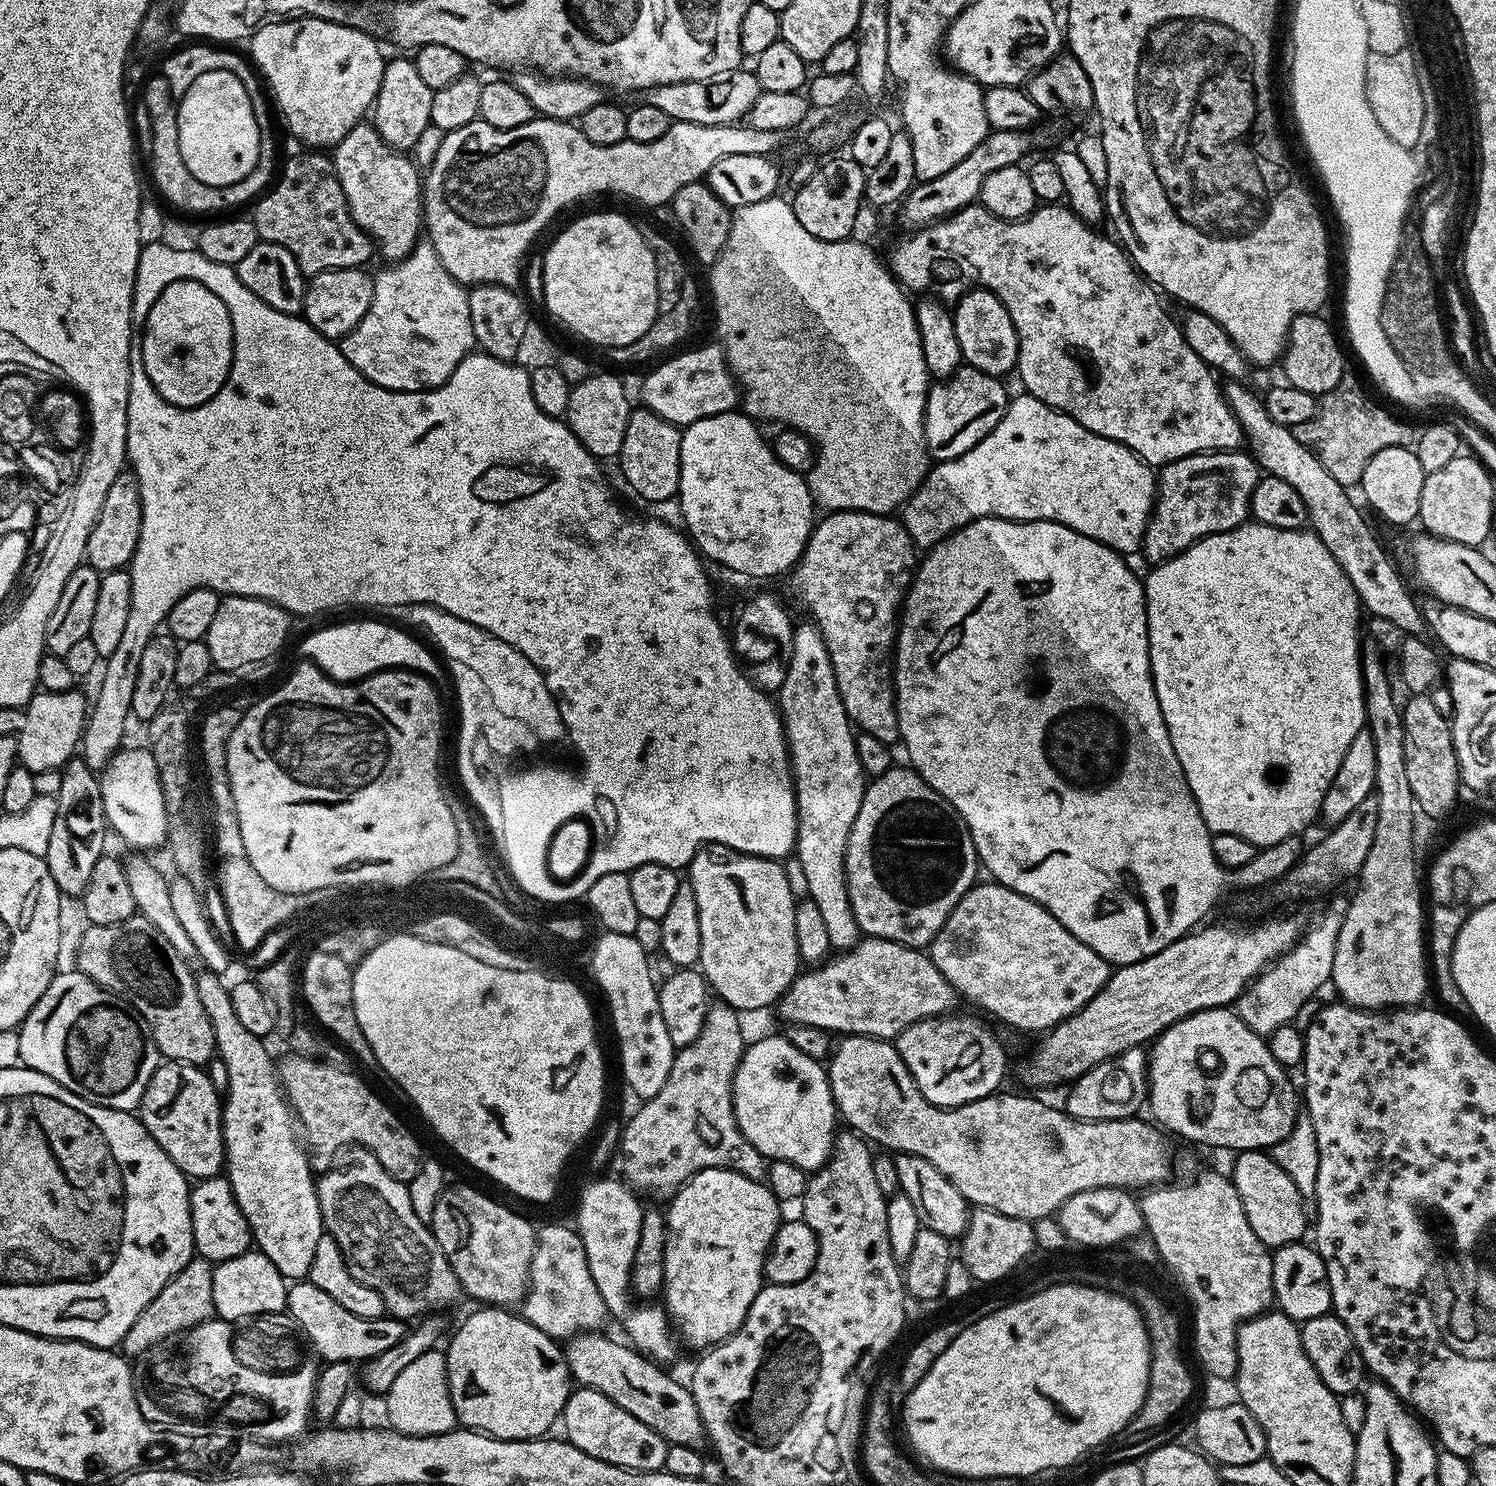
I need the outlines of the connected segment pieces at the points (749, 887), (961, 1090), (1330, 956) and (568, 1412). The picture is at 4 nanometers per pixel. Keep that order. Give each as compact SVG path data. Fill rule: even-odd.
M724 844L704 846L687 865L687 883L698 898L698 926L702 930L702 950L699 971L704 973L709 989L731 1008L747 1014L755 1008L768 1008L777 1003L784 991L792 985L802 968L798 939L795 938L794 914L797 897L786 882L784 865L780 860L767 860L764 856L751 856L736 852Z
M945 1014L914 1022L902 1030L894 1043L906 1070L914 1078L918 1090L939 1108L957 1108L978 1098L991 1096L1001 1087L1008 1060L1000 1040L984 1024L972 1016Z
M1346 896L1336 897L1309 928L1307 925L1295 947L1284 952L1279 959L1263 970L1234 1002L1236 1014L1255 1033L1266 1038L1278 1026L1295 1021L1296 1014L1304 1004L1324 984L1326 986L1331 981L1338 932L1346 916L1348 901Z
M577 1387L569 1391L568 1401L564 1403L562 1413L563 1435L569 1444L578 1446L586 1454L594 1458L602 1458L602 1462L610 1462L614 1466L622 1466L630 1470L658 1470L666 1462L668 1441L663 1440L650 1426L644 1425L628 1414L606 1394L593 1388Z

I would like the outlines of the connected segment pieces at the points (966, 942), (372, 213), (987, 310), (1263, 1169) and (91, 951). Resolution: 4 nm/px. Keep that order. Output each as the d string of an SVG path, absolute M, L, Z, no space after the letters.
M977 882L954 906L950 918L938 930L932 939L930 955L934 966L950 982L961 997L964 996L972 1004L985 1008L992 1016L997 1016L1004 1024L1017 1028L1020 1032L1036 1032L1043 1034L1048 1029L1070 1018L1086 1002L1106 986L1110 975L1110 965L1086 946L1058 918L1048 913L1036 900L1026 898L1014 890L995 882Z
M368 122L353 124L333 152L336 153L331 153L330 159L336 167L336 177L344 191L352 220L372 237L379 255L381 252L389 256L387 259L392 262L403 260L412 253L422 236L422 176L415 163L405 153L389 146L379 130Z
M976 286L965 292L955 301L952 321L954 330L958 334L958 346L964 355L963 363L967 367L977 368L997 378L1007 377L1007 372L1017 367L1020 358L1020 339L1016 337L1016 327L1004 303L988 289Z
M1264 1150L1241 1152L1235 1159L1230 1179L1238 1190L1238 1198L1242 1198L1242 1210L1246 1210L1250 1230L1270 1250L1303 1241L1304 1231L1310 1228L1310 1217L1304 1212L1305 1200L1298 1194L1298 1186L1294 1186L1290 1174Z
M131 916L126 922L118 922L114 926L98 926L97 924L85 927L84 937L80 940L80 949L76 952L75 967L84 976L88 976L99 988L120 996L125 1002L132 1005L142 1014L156 1043L161 1057L165 1061L177 1064L207 1065L207 1060L213 1059L216 1052L214 1030L210 1026L210 1018L206 1018L206 1010L202 1010L202 1002L198 998L196 976L191 972L189 961L183 960L166 942L163 934L158 934L154 926L144 916Z

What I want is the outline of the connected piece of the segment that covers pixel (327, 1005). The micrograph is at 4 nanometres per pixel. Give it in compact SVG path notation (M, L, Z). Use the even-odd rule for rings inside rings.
M318 949L311 951L312 954L307 958L305 964L303 961L300 970L300 994L304 998L314 1014L315 1018L334 1036L334 1037L353 1057L358 1056L362 1062L371 1063L372 1047L366 1041L362 1034L361 1026L358 1024L357 1014L353 1008L353 969L351 965L342 960L338 954L322 952Z

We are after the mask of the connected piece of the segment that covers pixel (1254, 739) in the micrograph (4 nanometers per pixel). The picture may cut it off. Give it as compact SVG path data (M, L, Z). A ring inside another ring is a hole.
M1245 522L1228 532L1214 533L1213 536L1202 538L1196 544L1191 545L1184 552L1155 565L1149 576L1143 577L1144 601L1146 602L1146 622L1148 623L1148 641L1150 642L1150 662L1152 663L1152 685L1158 694L1158 706L1162 706L1162 718L1166 722L1166 730L1170 734L1170 742L1174 746L1174 754L1182 766L1182 774L1194 794L1194 802L1198 802L1198 810L1206 822L1208 831L1213 834L1238 834L1238 838L1246 838L1246 842L1256 845L1257 849L1269 848L1272 844L1282 842L1291 836L1300 836L1303 828L1320 816L1320 807L1326 798L1326 794L1332 788L1334 778L1338 774L1338 766L1342 766L1342 758L1346 758L1346 750L1350 750L1350 742L1359 732L1365 731L1366 717L1364 715L1364 683L1362 682L1362 670L1360 669L1360 616L1362 617L1362 605L1354 586L1350 586L1350 578L1334 562L1334 554L1326 550L1326 546L1318 539L1315 532L1304 528L1275 528L1255 522Z

